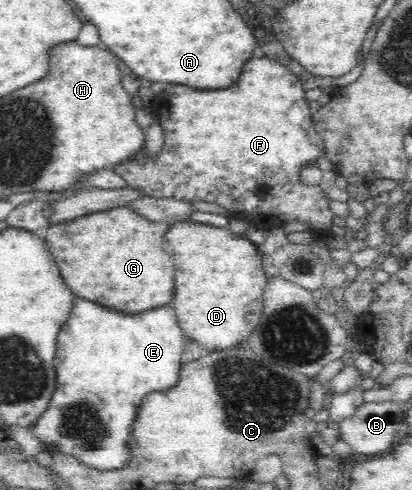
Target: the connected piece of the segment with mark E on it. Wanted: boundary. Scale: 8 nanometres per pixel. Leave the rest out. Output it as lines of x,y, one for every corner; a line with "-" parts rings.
76,298
70,317
60,330
53,363
57,373
56,389
52,393
48,409
31,427
32,435
40,443
44,453
62,453
76,457
78,463
95,471
124,469
134,457
128,441
132,439
132,429
138,415
136,403
140,409
148,393
164,393
172,389
180,379
183,364
180,355
186,347
186,339
178,325
175,310
167,304
140,315
125,315

